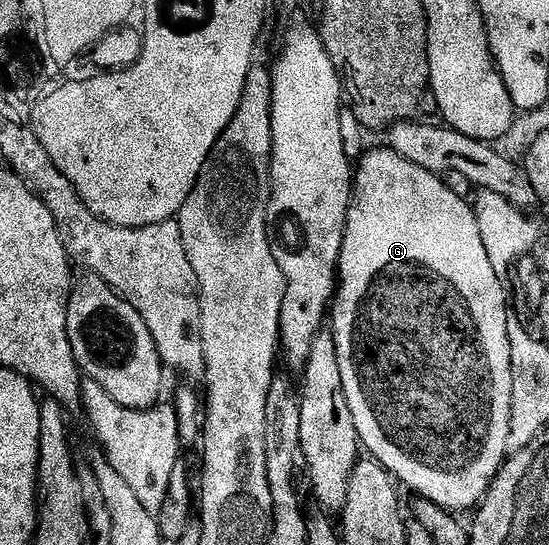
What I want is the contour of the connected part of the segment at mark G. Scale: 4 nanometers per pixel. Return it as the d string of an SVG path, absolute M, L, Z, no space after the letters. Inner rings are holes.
M392 148L371 150L357 162L353 174L353 197L351 207L347 210L347 227L339 257L337 289L329 314L329 326L337 344L337 361L341 363L341 384L345 388L345 400L349 400L349 412L353 412L353 424L357 424L362 449L402 485L404 482L415 496L427 498L443 510L474 511L487 495L492 480L499 475L499 469L509 454L507 445L513 408L513 368L507 327L509 307L507 294L503 290L505 284L497 278L497 272L489 262L478 220L468 199L455 196L440 175L431 174L425 168L410 163Z

